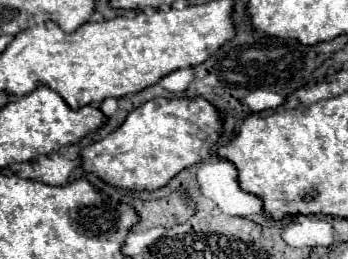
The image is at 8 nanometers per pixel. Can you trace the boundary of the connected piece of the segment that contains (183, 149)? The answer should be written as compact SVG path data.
M155 98L135 108L115 132L83 148L81 168L111 186L153 192L163 188L183 168L205 160L219 134L221 116L205 98Z

